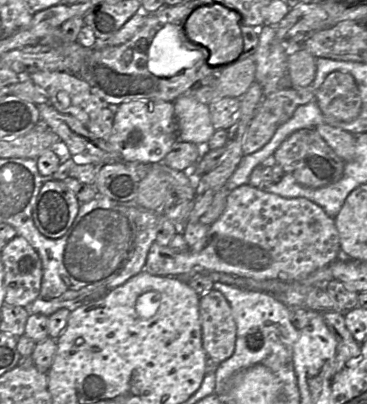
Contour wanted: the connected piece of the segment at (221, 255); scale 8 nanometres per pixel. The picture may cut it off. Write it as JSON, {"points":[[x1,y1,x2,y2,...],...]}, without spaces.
{"points":[[249,184,229,192,220,217,209,226,200,251,175,251,154,242,144,270,156,276,216,273,255,280,301,280,341,256,333,217,317,203,303,197,285,198]]}

